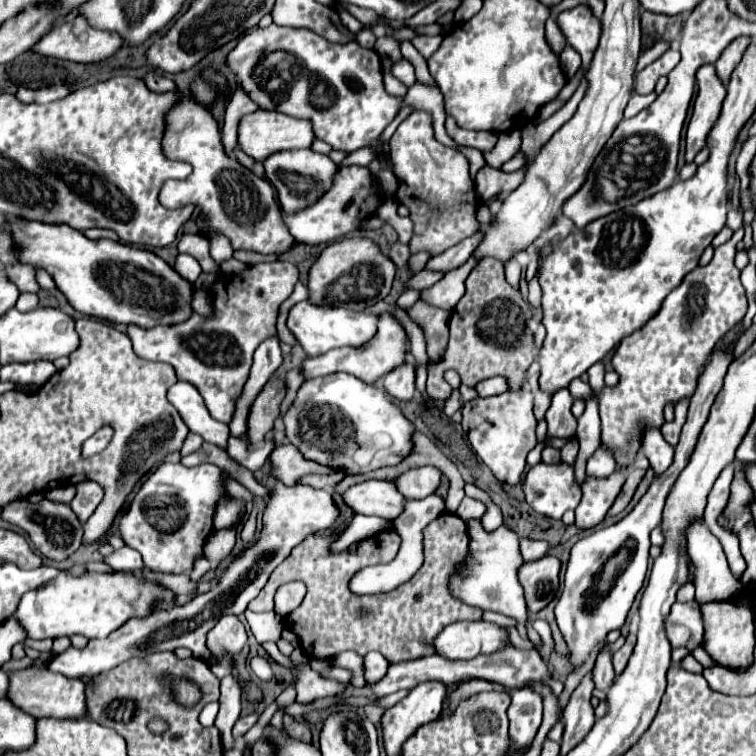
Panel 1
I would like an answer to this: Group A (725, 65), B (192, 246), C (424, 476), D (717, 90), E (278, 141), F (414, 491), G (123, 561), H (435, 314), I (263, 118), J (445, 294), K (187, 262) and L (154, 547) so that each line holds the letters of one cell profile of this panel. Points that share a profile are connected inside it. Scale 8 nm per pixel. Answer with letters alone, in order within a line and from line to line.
A
B
C F
D
E I
G
H
J
K
L

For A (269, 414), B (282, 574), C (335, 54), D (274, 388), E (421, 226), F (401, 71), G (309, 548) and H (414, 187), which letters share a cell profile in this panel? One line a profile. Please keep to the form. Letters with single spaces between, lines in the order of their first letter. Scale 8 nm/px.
A D
B G
C
E H
F

